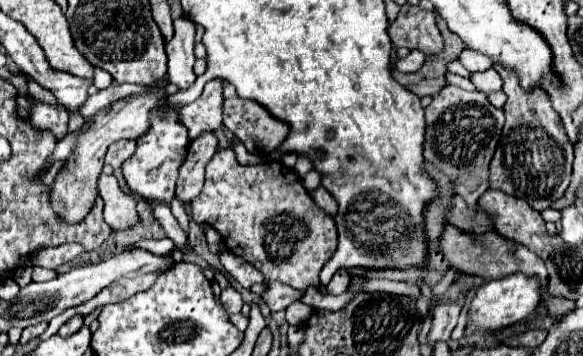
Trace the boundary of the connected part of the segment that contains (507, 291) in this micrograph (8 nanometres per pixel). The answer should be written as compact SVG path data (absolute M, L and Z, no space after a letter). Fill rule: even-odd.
M515 272L505 278L485 282L477 290L477 294L469 306L465 334L471 334L473 330L499 330L499 328L511 326L511 324L527 318L529 314L533 314L537 310L539 302L541 302L541 286L539 286L537 276L525 276L523 272Z

